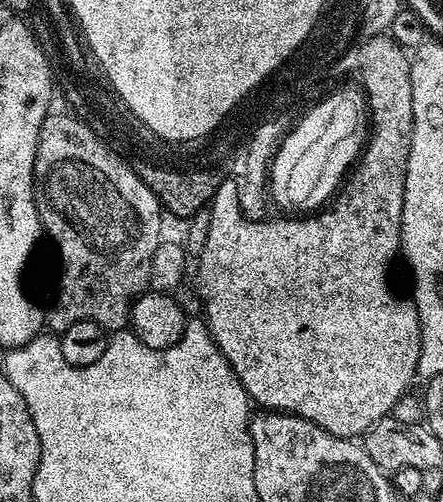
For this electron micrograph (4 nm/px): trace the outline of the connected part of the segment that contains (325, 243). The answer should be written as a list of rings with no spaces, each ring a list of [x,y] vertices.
[[[388,33],[371,36],[363,43],[365,44],[362,45],[361,52],[357,55],[357,67],[361,70],[362,85],[360,86],[367,100],[367,115],[371,120],[371,126],[367,131],[367,142],[340,194],[332,200],[331,205],[308,217],[250,219],[240,207],[238,180],[227,177],[213,194],[213,201],[207,208],[211,213],[211,229],[207,229],[207,241],[203,245],[203,253],[196,260],[197,275],[201,278],[199,295],[203,300],[203,311],[205,307],[203,315],[208,322],[209,333],[215,345],[223,353],[223,357],[233,367],[237,380],[245,386],[245,394],[250,400],[258,408],[266,411],[281,411],[284,415],[298,415],[319,425],[327,433],[337,435],[341,439],[351,440],[364,436],[365,432],[370,431],[380,419],[386,418],[394,405],[401,401],[412,388],[409,386],[412,385],[413,379],[418,378],[417,366],[421,352],[421,322],[417,316],[417,307],[406,292],[404,295],[403,292],[397,291],[396,285],[393,284],[393,275],[389,272],[393,267],[393,258],[398,258],[401,249],[405,178],[413,136],[413,102],[411,101],[411,69],[409,68],[411,55],[410,52],[404,51]]]

